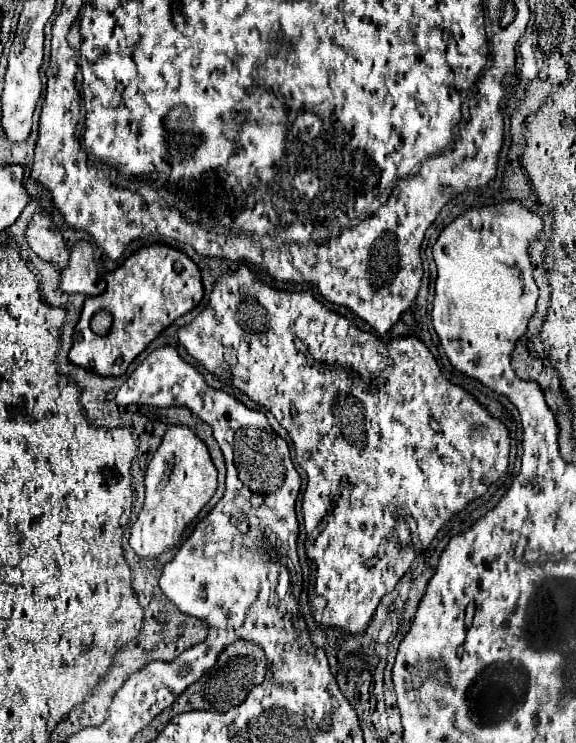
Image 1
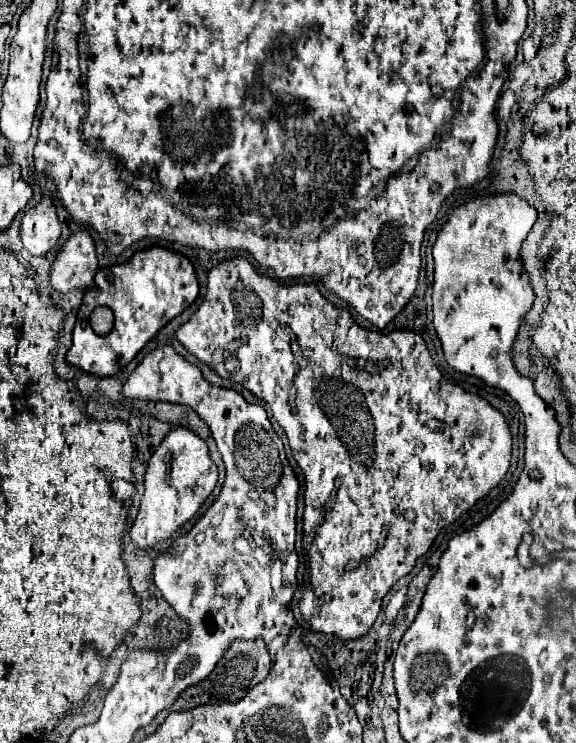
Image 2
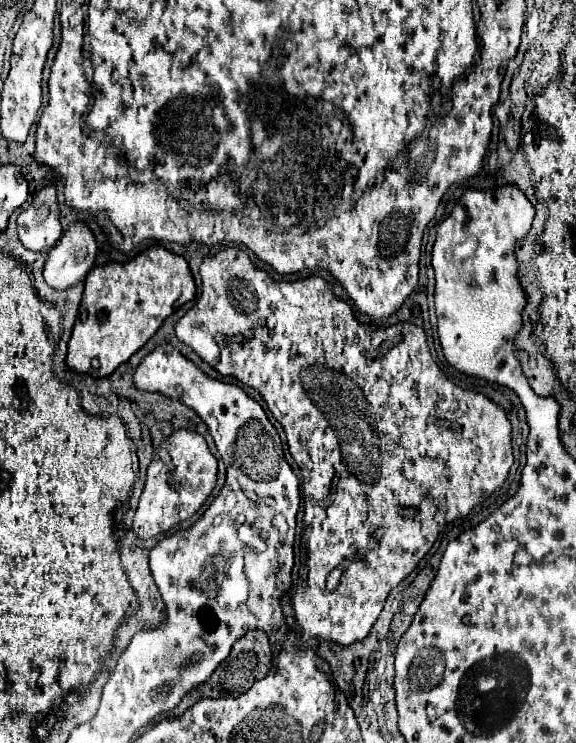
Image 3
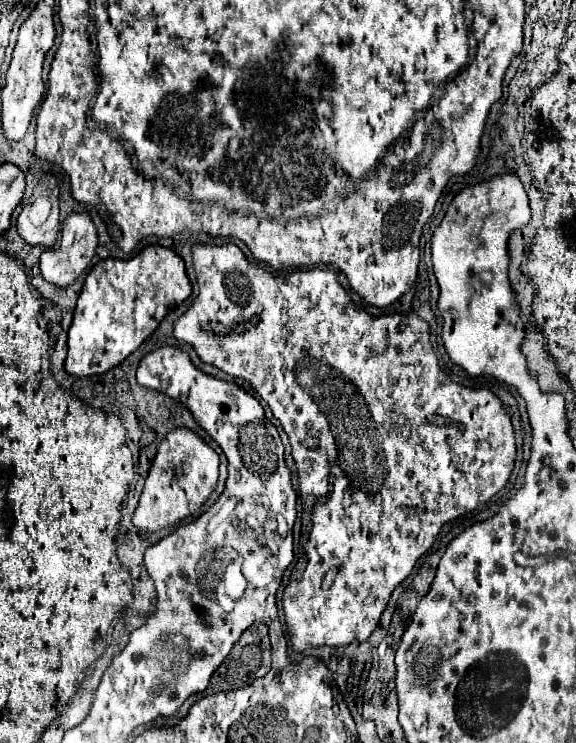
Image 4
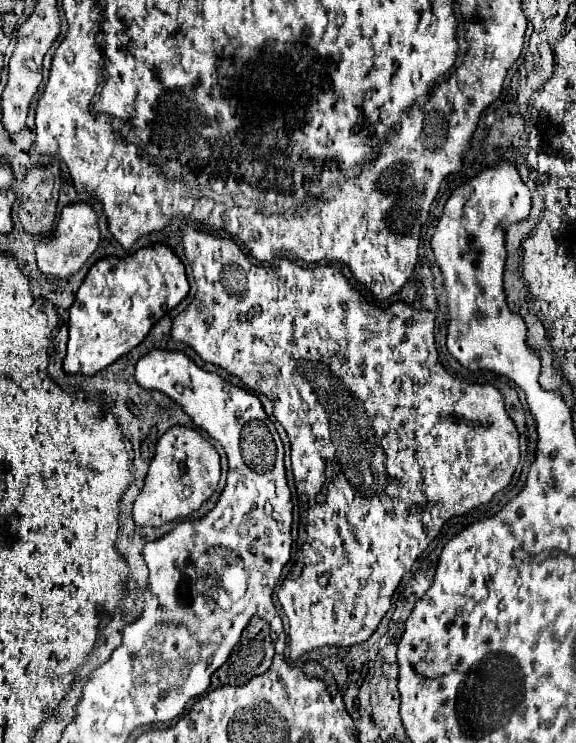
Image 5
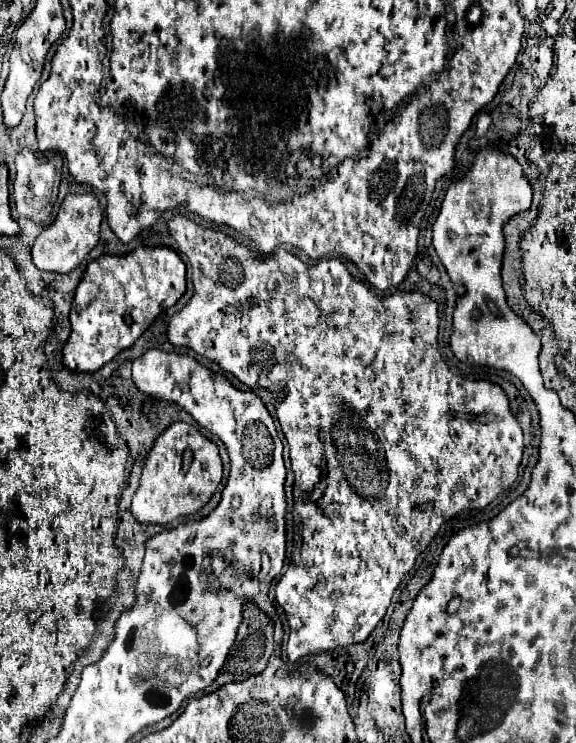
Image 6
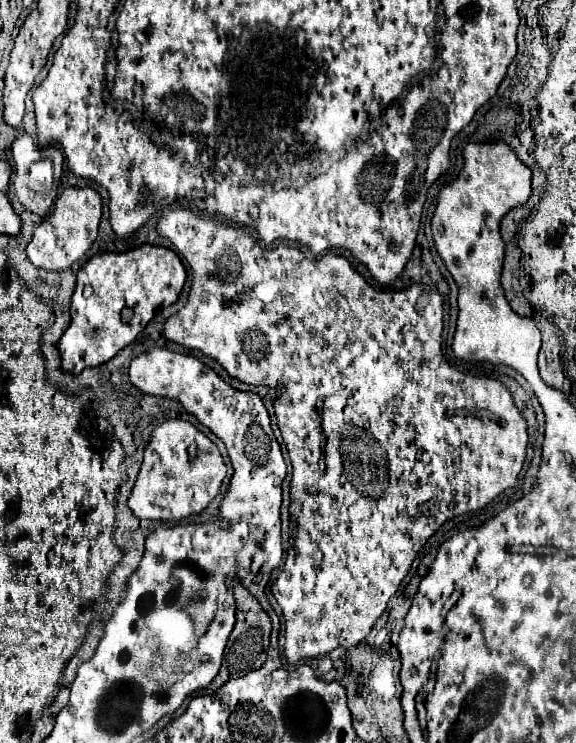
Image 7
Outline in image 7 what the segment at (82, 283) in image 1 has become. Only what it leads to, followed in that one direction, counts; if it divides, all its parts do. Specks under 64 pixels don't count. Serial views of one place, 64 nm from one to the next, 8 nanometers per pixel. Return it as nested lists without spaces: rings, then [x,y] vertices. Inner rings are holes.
[[[90,186],[66,188],[56,198],[54,210],[34,228],[32,240],[26,246],[26,254],[28,254],[30,262],[36,268],[56,270],[56,272],[70,268],[76,260],[80,260],[86,254],[86,250],[96,240],[100,218],[102,218],[102,202],[94,188],[90,188]]]

